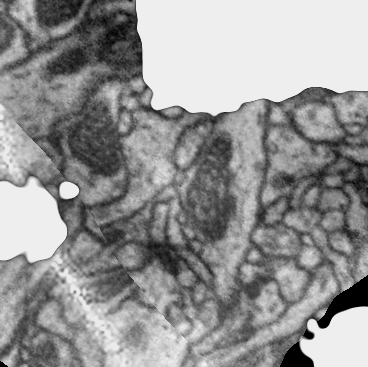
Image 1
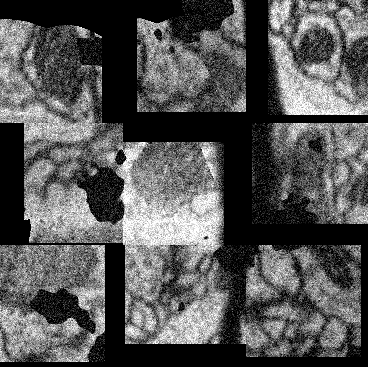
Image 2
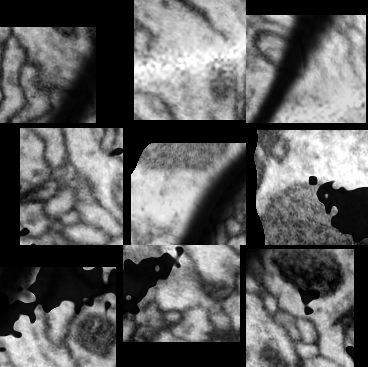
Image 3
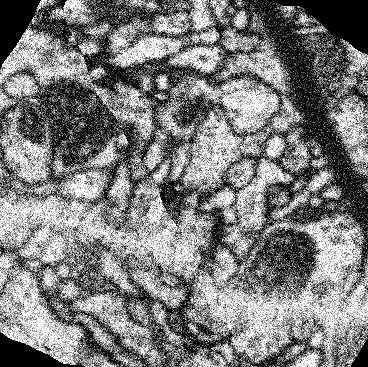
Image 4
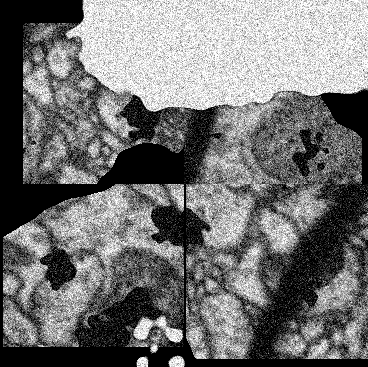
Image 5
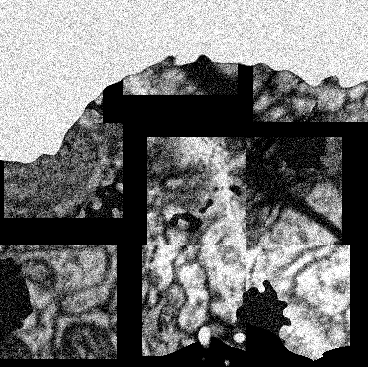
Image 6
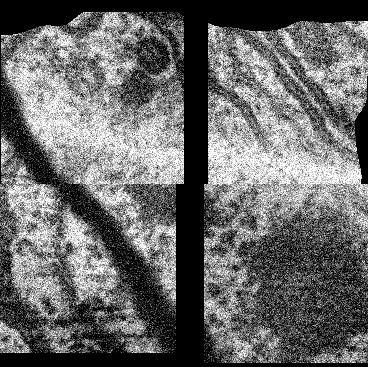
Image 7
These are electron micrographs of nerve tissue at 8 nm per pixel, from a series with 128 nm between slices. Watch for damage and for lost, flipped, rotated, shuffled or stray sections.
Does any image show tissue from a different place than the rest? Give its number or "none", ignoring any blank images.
7

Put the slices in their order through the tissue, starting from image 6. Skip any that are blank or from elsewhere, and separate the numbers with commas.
6, 4, 5, 3, 2, 1

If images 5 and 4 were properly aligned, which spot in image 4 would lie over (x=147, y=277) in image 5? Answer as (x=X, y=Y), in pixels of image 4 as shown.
(x=89, y=97)

